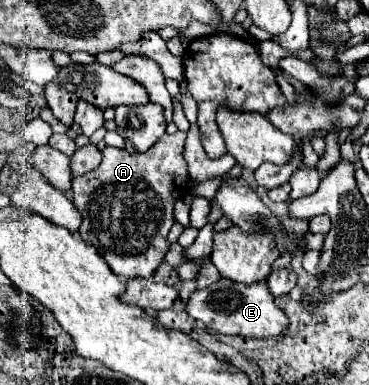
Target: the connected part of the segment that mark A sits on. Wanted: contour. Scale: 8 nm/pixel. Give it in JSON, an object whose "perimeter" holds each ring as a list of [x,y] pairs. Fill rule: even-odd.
{"perimeter":[[[176,132],[174,136],[164,134],[150,150],[146,152],[130,152],[126,148],[112,148],[106,146],[102,150],[102,162],[98,168],[74,176],[72,180],[72,192],[74,192],[74,206],[78,208],[82,216],[80,236],[84,242],[98,248],[100,256],[108,262],[114,274],[122,278],[148,278],[154,274],[154,270],[162,264],[166,252],[168,252],[168,232],[172,228],[174,220],[174,204],[188,192],[190,174],[188,166],[182,158],[182,148],[186,142],[184,132]]]}

